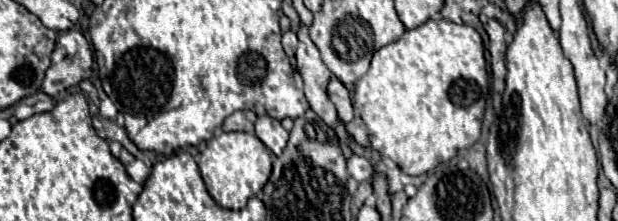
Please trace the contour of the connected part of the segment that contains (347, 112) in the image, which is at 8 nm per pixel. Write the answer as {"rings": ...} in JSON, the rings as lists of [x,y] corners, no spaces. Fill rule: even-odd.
{"rings":[[[333,77],[331,83],[329,83],[329,87],[327,87],[327,91],[329,91],[329,97],[331,97],[333,105],[337,107],[337,113],[341,117],[341,121],[349,123],[353,119],[353,105],[351,105],[349,91],[345,89],[345,85],[339,79]]]}

